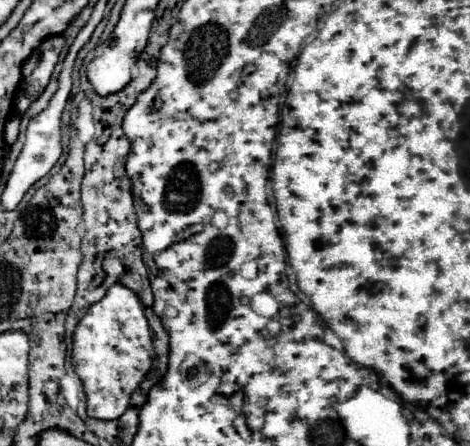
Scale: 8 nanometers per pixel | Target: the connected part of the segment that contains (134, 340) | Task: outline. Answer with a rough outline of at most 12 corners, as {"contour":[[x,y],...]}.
{"contour":[[121,283],[73,335],[87,413],[117,419],[151,367],[151,331]]}

